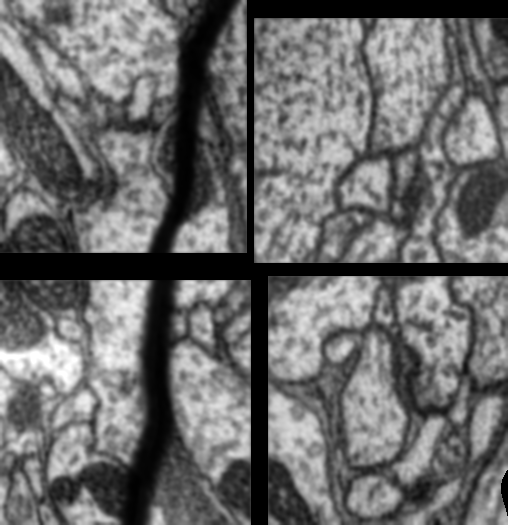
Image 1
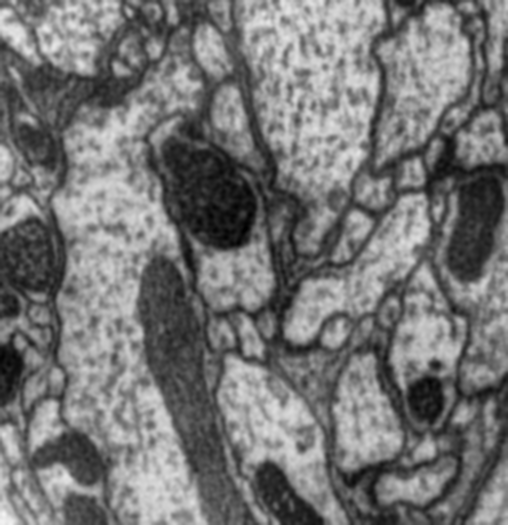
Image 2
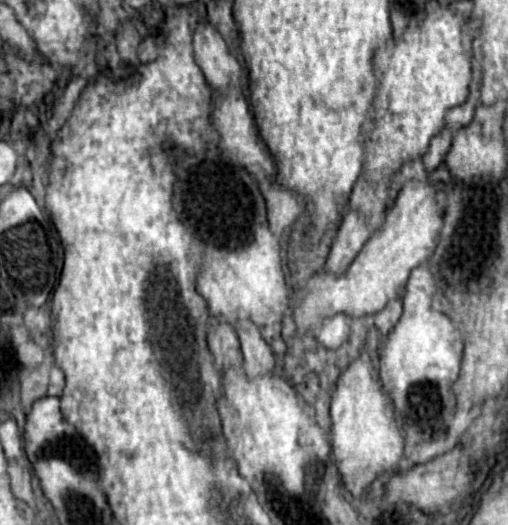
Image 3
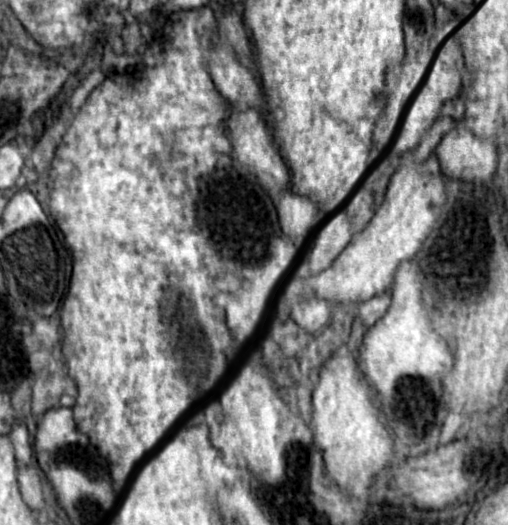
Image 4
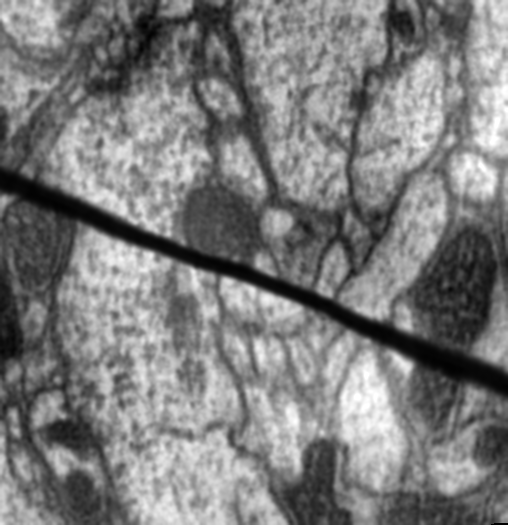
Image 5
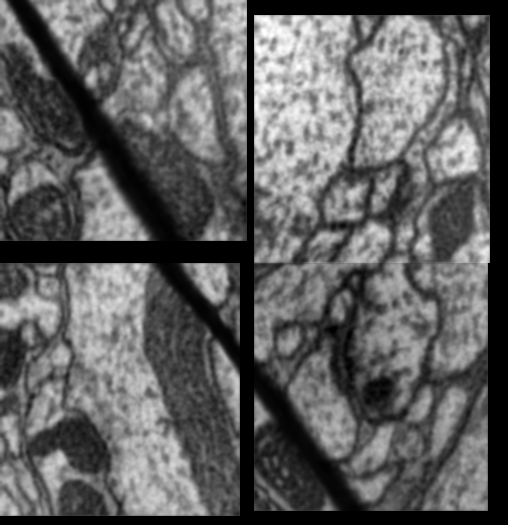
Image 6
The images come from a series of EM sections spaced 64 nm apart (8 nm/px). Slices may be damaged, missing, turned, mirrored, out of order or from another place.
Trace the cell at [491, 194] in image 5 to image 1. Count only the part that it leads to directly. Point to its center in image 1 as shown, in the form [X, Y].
[473, 137]

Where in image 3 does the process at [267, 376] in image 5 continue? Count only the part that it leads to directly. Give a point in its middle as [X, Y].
[257, 356]

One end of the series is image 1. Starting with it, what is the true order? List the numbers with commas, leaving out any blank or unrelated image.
1, 6, 2, 3, 4, 5

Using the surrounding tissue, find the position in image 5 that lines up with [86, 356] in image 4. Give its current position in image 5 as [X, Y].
[77, 333]

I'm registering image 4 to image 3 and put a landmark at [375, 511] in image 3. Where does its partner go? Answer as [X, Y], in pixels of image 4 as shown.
[363, 502]

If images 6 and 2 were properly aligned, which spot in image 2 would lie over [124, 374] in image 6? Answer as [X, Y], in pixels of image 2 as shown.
[125, 393]

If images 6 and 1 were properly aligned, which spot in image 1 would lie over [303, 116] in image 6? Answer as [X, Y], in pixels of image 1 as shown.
[317, 108]

